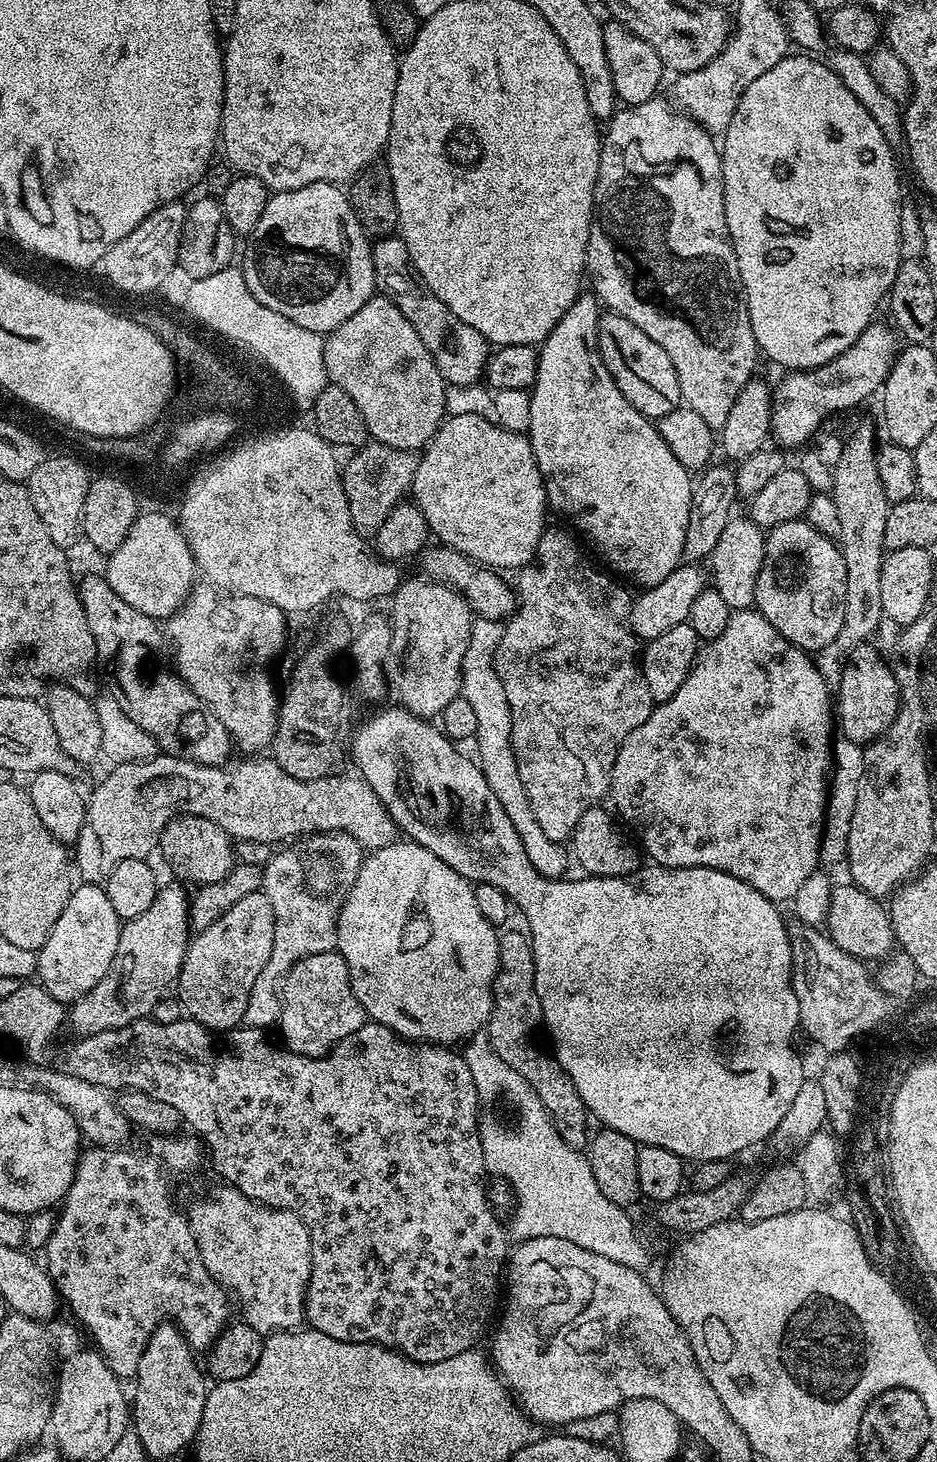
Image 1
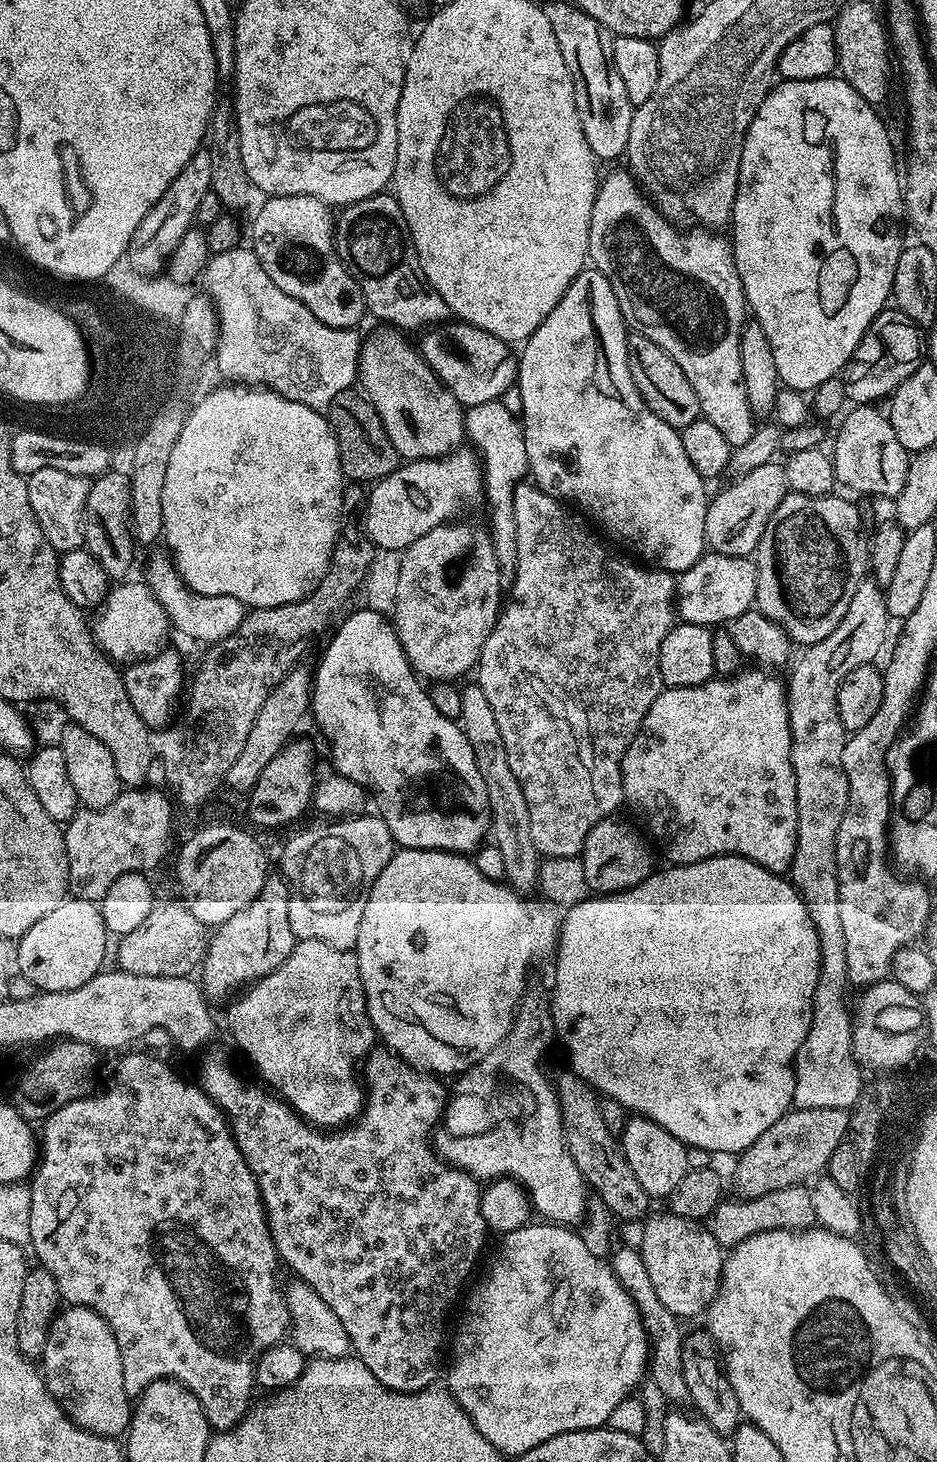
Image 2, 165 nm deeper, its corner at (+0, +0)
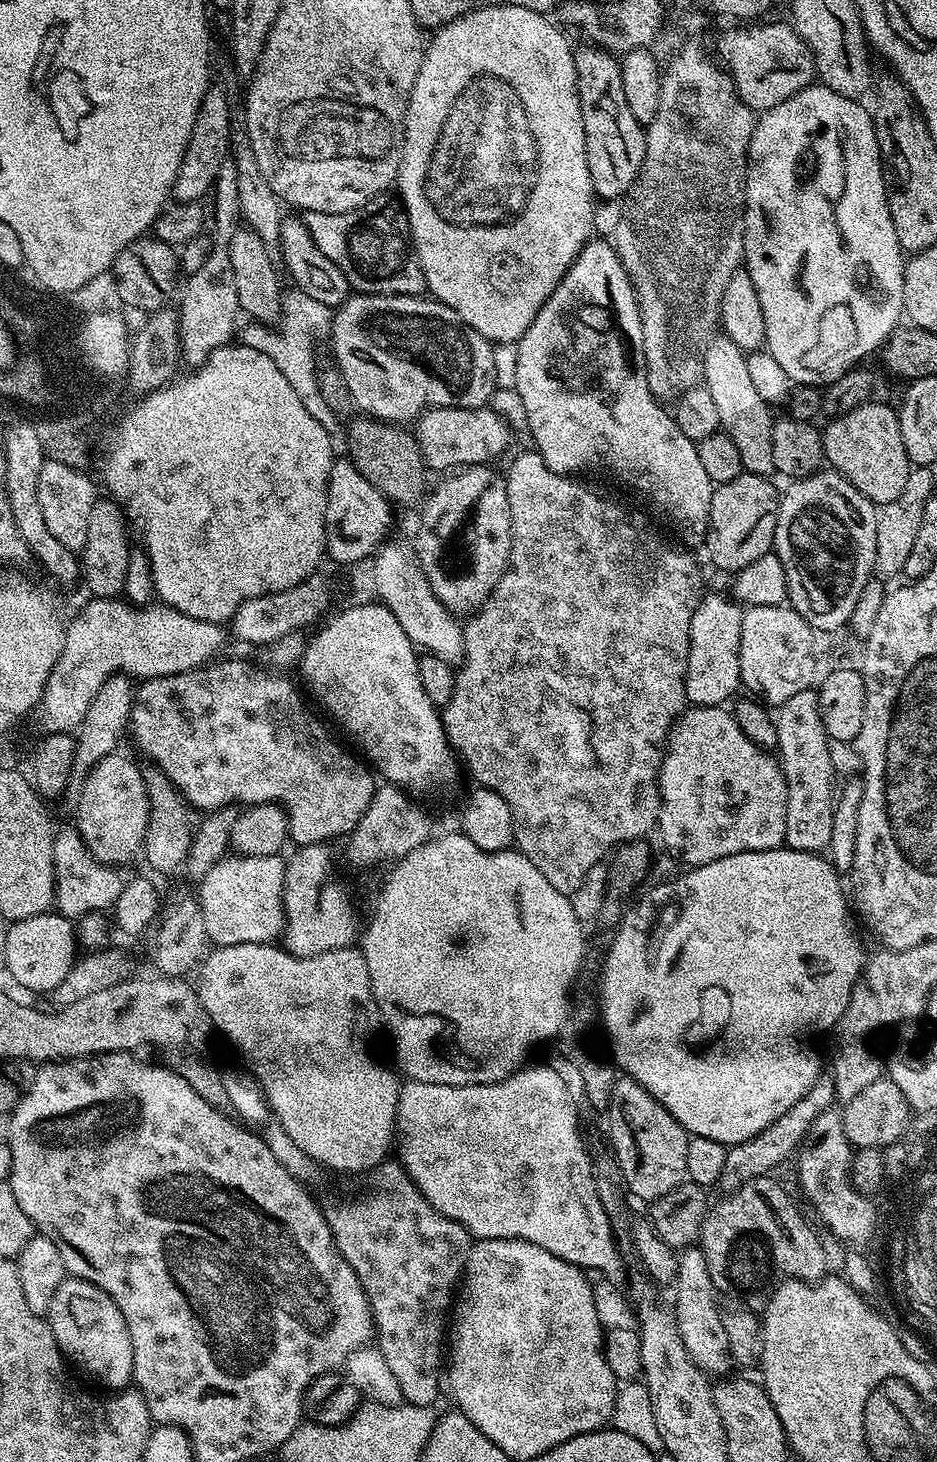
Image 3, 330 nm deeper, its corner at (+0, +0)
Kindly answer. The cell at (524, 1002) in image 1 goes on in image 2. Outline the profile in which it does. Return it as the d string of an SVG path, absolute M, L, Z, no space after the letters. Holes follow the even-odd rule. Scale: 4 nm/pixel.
M565 1070L554 1076L554 1087L560 1113L562 1114L562 1130L566 1138L566 1146L570 1150L570 1158L574 1158L574 1166L582 1174L584 1183L594 1193L601 1205L617 1221L643 1221L649 1215L650 1197L642 1190L642 1182L634 1178L634 1170L624 1161L618 1151L618 1140L611 1130L602 1122L600 1100L592 1085L571 1070Z

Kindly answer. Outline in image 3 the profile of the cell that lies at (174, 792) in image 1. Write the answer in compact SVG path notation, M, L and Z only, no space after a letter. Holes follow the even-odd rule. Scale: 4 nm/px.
M75 826L57 827L53 838L54 878L56 879L56 899L54 908L59 915L73 922L92 913L103 913L116 903L126 883L119 867L99 864L84 845L84 839Z

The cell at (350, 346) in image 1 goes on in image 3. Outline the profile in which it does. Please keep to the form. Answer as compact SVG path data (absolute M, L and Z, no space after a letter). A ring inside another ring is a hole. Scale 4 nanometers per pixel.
M491 407L430 408L414 424L414 435L429 469L463 470L473 466L488 466L508 448L509 425Z

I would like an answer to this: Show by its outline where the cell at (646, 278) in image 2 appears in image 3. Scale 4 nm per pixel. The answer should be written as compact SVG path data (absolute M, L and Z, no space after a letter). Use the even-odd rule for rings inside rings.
M717 335L704 355L703 387L710 390L718 409L722 431L734 438L738 454L742 457L745 472L771 477L776 472L774 466L774 446L772 445L773 409L758 395L758 389L750 378L746 367L748 357L726 335Z

